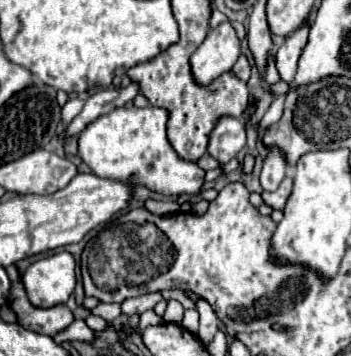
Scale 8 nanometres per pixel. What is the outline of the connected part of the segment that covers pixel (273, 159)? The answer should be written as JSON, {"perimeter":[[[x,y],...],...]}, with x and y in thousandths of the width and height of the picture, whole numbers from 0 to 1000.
{"perimeter":[[[769,413],[764,435],[752,441],[746,486],[741,486],[741,514],[752,537],[781,537],[798,520],[798,508],[815,497],[815,469],[821,458],[798,413]]]}

